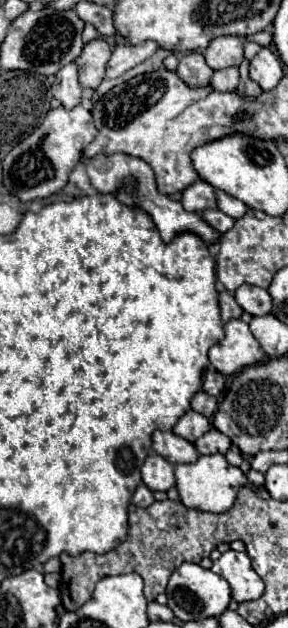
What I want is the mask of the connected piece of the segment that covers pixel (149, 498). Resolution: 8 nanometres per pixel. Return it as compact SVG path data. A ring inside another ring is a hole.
M140 484L140 486L138 486L138 490L136 490L136 494L134 494L134 498L132 498L132 502L134 502L136 506L150 506L150 504L154 502L152 490L150 490L150 488L146 488L144 484Z

